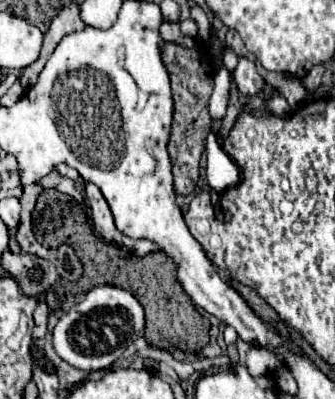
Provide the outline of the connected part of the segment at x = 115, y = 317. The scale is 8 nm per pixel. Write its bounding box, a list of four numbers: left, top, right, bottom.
[53,285,145,371]

